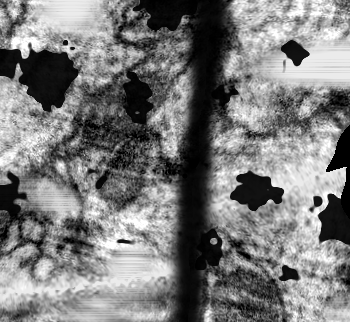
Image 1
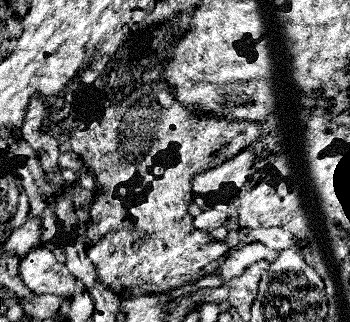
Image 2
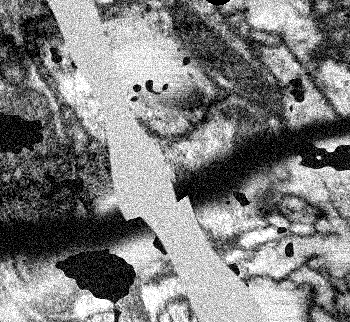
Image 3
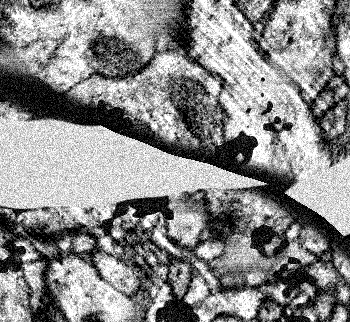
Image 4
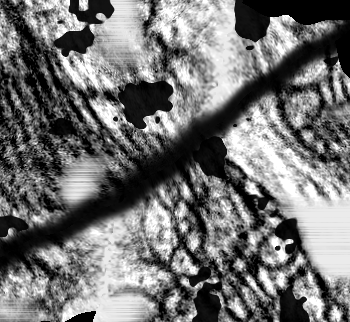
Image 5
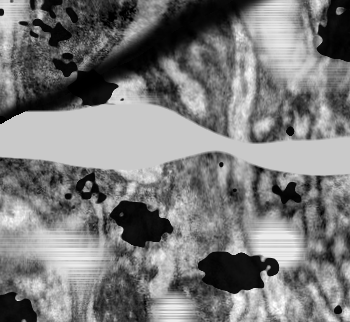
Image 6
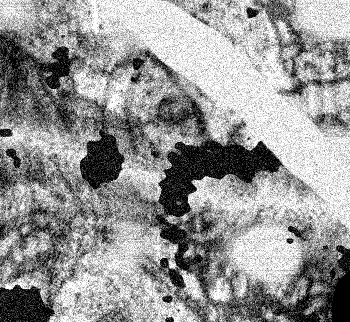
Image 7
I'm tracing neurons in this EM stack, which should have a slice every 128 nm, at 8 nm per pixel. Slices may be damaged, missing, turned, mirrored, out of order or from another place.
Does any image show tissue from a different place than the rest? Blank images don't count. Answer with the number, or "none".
6

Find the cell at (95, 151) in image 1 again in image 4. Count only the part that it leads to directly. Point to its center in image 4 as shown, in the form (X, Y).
(166, 99)

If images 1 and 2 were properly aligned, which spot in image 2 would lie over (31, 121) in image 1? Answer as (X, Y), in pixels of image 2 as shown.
(25, 107)

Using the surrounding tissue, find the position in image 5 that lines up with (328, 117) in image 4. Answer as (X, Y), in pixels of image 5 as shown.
(321, 127)

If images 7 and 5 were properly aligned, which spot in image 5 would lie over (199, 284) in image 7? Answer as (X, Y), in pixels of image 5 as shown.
(207, 250)

